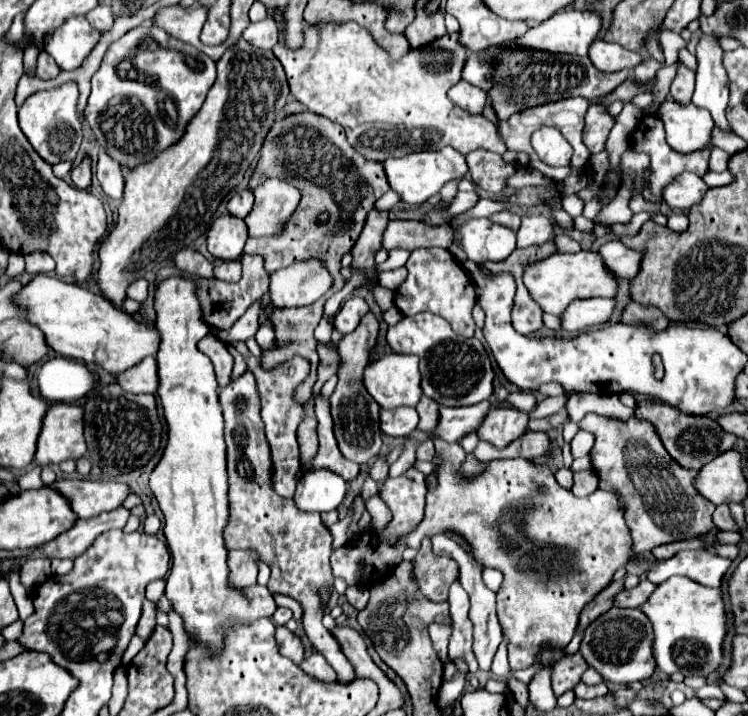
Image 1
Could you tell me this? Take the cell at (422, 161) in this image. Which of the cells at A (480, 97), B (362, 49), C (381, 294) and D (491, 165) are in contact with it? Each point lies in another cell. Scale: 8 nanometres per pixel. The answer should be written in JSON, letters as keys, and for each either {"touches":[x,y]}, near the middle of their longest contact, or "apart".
{"A":"apart","B":{"touches":[454,149]},"C":"apart","D":{"touches":[467,165]}}

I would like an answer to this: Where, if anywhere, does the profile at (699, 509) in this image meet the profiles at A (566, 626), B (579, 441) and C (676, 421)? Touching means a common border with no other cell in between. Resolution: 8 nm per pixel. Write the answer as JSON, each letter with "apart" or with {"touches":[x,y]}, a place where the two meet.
{"A":{"touches":[630,535]},"B":{"touches":[594,438]},"C":{"touches":[664,446]}}

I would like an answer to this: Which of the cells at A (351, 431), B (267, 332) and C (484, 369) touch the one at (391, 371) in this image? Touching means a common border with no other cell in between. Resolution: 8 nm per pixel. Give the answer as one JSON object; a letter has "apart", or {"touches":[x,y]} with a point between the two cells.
{"A":{"touches":[365,387]},"B":"apart","C":{"touches":[409,353]}}

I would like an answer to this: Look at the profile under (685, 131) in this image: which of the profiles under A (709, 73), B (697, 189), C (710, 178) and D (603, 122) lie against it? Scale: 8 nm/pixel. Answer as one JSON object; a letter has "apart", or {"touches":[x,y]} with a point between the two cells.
{"A":{"touches":[704,109]},"B":"apart","C":"apart","D":"apart"}

